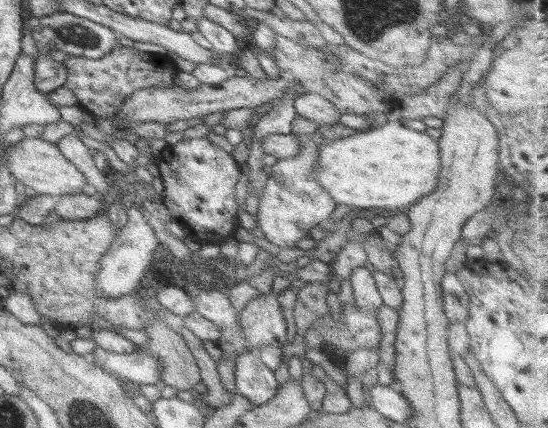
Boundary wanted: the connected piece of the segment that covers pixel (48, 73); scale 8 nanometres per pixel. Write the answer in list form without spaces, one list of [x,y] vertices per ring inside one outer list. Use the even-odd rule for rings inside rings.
[[[49,53],[37,54],[33,59],[33,84],[41,94],[47,94],[62,86],[66,79],[65,67],[49,57]]]

